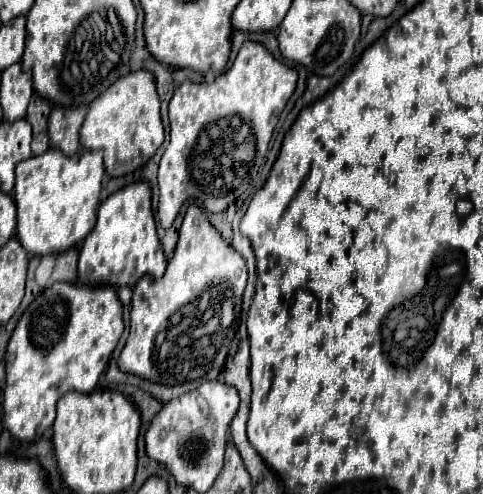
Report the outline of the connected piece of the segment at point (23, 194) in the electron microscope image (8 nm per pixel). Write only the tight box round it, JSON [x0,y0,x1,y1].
[14,148,102,254]

